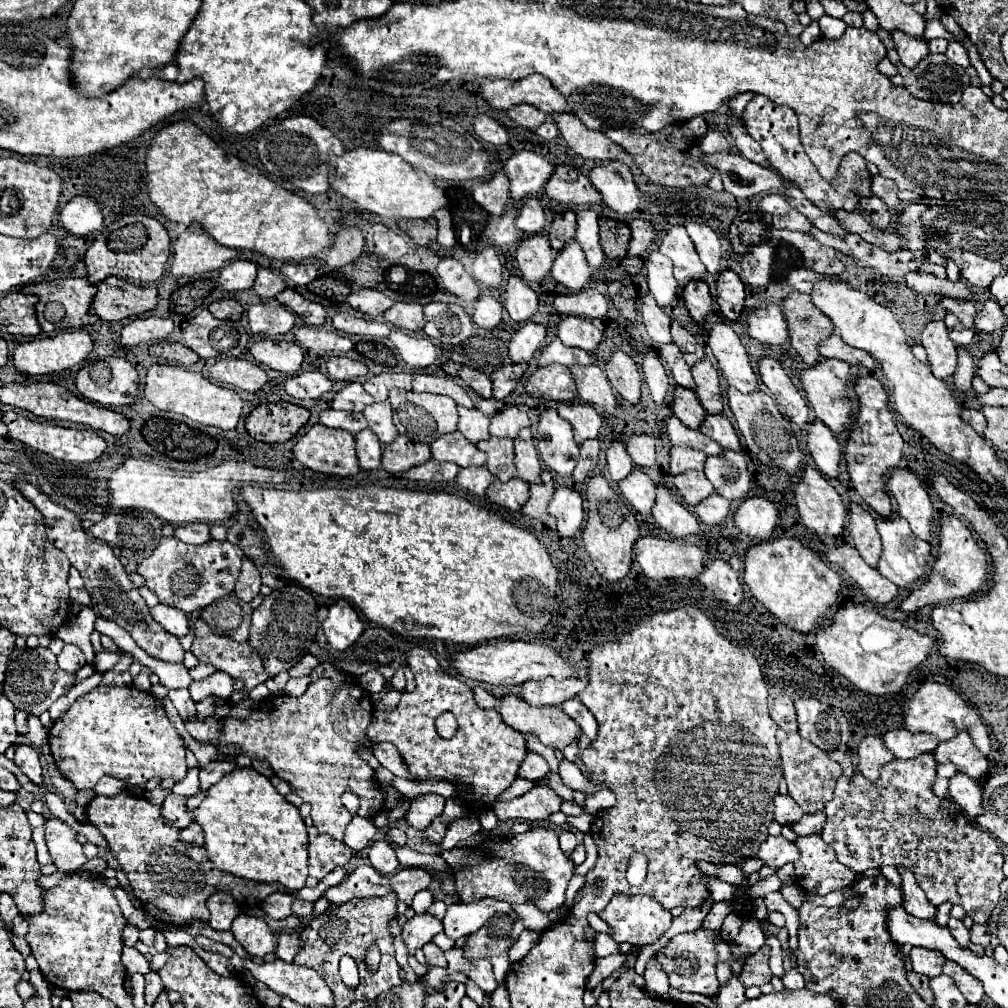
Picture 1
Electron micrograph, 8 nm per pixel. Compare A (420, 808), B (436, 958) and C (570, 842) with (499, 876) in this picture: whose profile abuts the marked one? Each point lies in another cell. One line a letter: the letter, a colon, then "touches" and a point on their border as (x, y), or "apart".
A: apart
B: apart
C: touches (560, 847)

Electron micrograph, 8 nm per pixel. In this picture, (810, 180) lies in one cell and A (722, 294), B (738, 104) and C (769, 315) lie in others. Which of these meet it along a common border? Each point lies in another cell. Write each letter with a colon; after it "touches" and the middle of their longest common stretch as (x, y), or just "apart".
A: apart
B: touches (746, 105)
C: apart

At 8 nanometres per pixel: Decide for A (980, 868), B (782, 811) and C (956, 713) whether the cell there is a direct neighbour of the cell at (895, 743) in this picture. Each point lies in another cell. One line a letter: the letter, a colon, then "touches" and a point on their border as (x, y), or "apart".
A: touches (914, 757)
B: apart
C: touches (921, 732)

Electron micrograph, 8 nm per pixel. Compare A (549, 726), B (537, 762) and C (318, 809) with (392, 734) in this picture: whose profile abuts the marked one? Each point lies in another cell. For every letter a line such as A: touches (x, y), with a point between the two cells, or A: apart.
A: touches (507, 723)
B: touches (521, 763)
C: touches (370, 726)

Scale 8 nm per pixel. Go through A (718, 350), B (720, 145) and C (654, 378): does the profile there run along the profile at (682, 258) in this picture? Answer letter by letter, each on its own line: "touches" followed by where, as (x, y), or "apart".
A: apart
B: apart
C: apart

